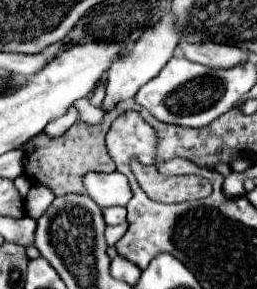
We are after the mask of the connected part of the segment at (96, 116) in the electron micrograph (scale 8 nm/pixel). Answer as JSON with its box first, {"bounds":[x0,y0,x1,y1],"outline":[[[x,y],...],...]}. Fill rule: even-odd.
{"bounds":[73,98,103,125],"outline":[[[87,98],[75,101],[73,106],[79,111],[79,118],[83,122],[96,125],[103,120],[103,110],[99,107],[91,105]]]}

